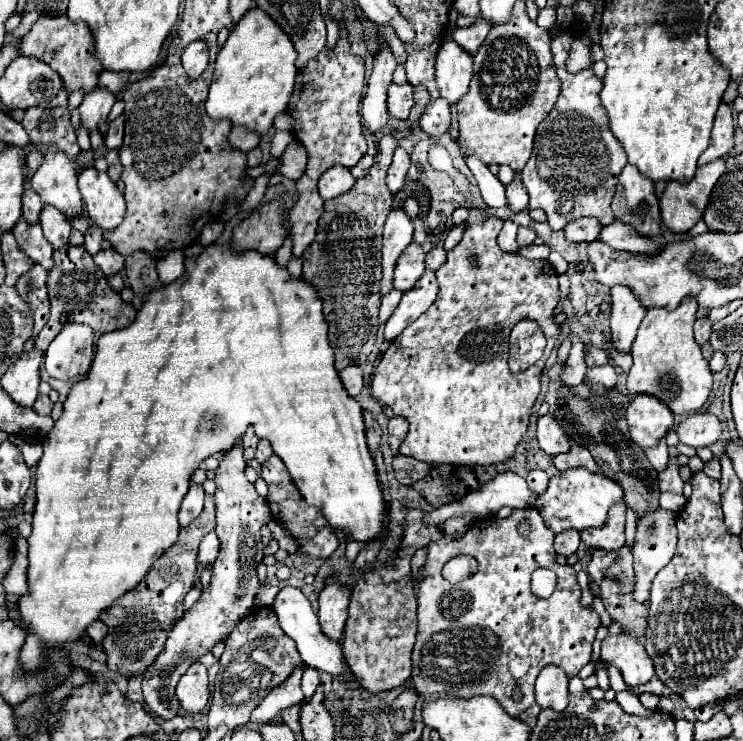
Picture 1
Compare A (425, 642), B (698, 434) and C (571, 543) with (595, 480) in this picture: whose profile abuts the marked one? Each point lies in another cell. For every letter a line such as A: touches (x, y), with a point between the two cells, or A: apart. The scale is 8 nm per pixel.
A: touches (544, 521)
B: apart
C: touches (567, 530)

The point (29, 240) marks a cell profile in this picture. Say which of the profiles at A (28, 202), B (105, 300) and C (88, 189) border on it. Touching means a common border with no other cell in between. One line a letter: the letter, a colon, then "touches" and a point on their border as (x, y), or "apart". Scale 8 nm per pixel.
A: touches (29, 221)
B: touches (53, 260)
C: apart

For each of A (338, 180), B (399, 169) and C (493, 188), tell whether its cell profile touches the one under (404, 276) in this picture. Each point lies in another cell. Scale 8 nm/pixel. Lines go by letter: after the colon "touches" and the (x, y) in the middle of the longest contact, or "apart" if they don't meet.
A: apart
B: apart
C: apart

